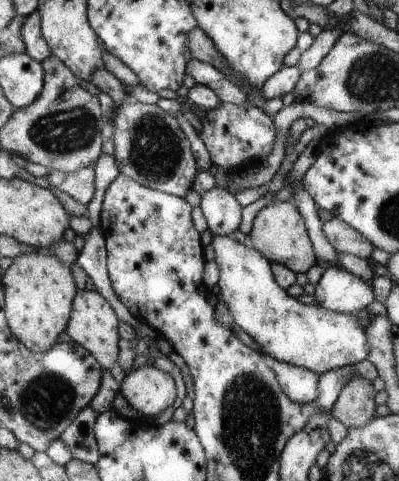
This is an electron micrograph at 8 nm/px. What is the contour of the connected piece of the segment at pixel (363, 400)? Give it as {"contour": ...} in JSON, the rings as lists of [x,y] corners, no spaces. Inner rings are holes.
{"contour":[[[354,375],[341,390],[329,414],[348,429],[363,427],[376,416],[375,394],[371,381]]]}

